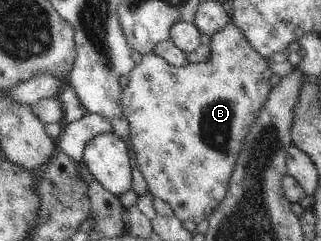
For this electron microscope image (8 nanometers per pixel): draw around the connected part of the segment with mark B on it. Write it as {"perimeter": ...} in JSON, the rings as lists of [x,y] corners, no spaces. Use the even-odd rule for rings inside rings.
{"perimeter":[[[230,21],[226,25],[226,28],[223,28],[219,33],[211,36],[209,47],[210,58],[206,62],[189,62],[181,67],[171,65],[154,52],[144,55],[141,61],[131,70],[130,75],[124,83],[124,89],[121,92],[122,110],[124,116],[128,119],[130,127],[129,138],[132,144],[131,146],[136,153],[137,167],[146,179],[148,191],[155,198],[161,198],[164,202],[167,202],[172,207],[174,216],[178,217],[182,222],[184,222],[184,220],[191,220],[196,224],[202,222],[202,220],[209,220],[212,213],[216,210],[216,207],[223,201],[239,154],[241,153],[241,148],[245,143],[245,138],[255,125],[261,108],[266,104],[270,91],[274,88],[270,83],[270,78],[272,78],[274,71],[267,63],[267,59],[260,56],[260,54],[251,47],[242,29],[239,29],[239,26],[235,25],[234,21]]]}

